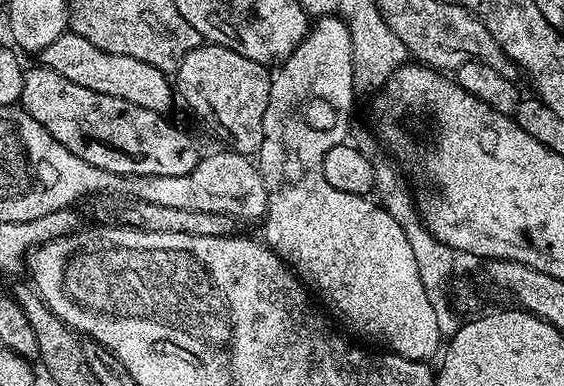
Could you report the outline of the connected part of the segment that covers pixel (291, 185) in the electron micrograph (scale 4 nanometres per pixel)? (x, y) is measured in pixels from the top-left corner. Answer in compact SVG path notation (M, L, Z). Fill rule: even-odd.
M318 16L312 22L309 34L305 36L303 43L299 47L295 47L295 51L290 57L286 57L284 61L280 62L278 69L281 70L278 73L274 72L271 77L271 95L267 99L267 115L263 115L263 143L259 150L259 158L261 157L259 168L263 183L267 187L267 201L269 203L269 209L263 218L263 224L265 224L264 244L268 245L269 250L275 256L281 258L301 278L302 282L316 294L319 301L319 296L321 296L322 302L320 301L320 304L330 314L338 313L345 320L347 328L354 329L359 336L366 337L369 341L374 341L377 344L374 346L384 347L390 353L397 353L400 357L407 357L416 361L428 362L433 359L429 357L435 356L434 358L436 358L442 348L443 338L439 331L435 307L431 303L428 291L423 287L421 268L417 262L417 257L411 251L411 243L407 239L403 227L399 227L399 223L395 219L391 219L391 215L386 209L375 207L375 205L373 209L368 196L351 195L347 191L339 191L339 187L331 187L331 183L327 183L327 175L325 174L327 151L331 151L331 147L336 145L346 144L347 138L351 133L349 120L353 117L355 90L353 87L353 40L349 34L348 26L345 25L345 22L340 17Z

